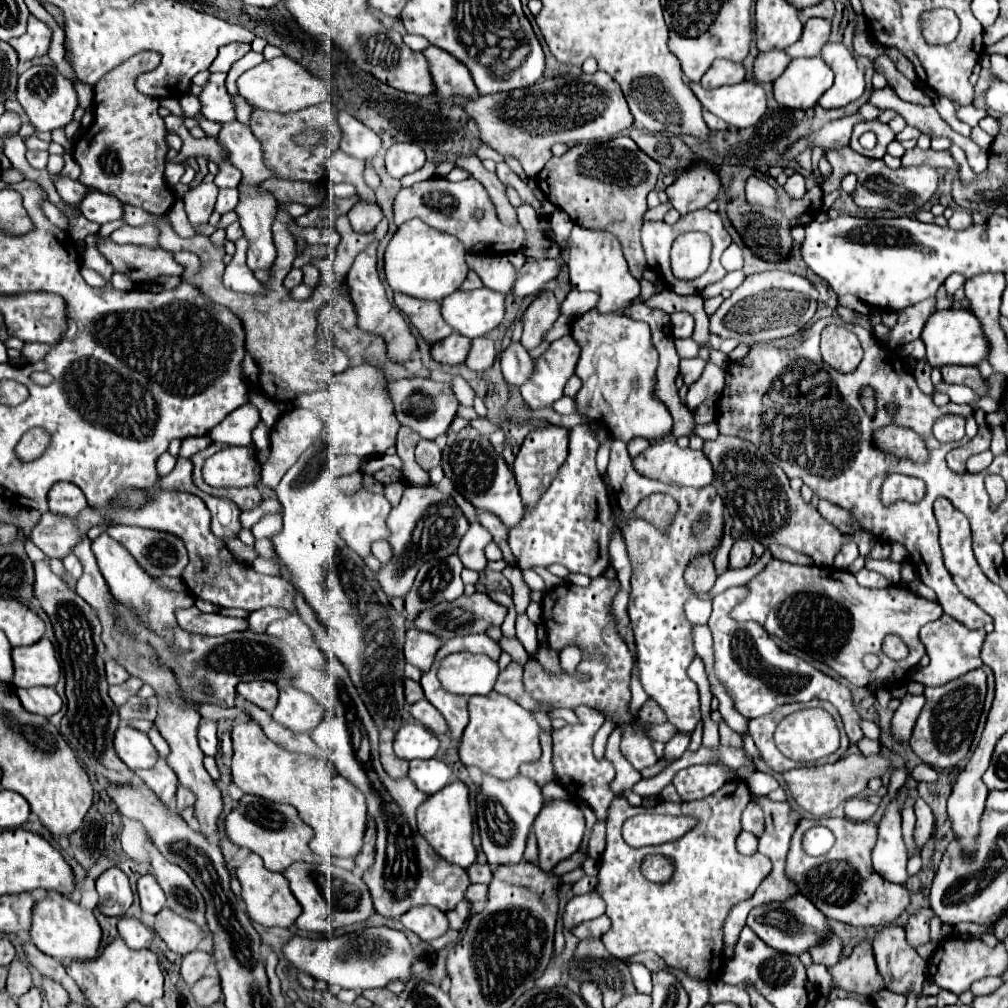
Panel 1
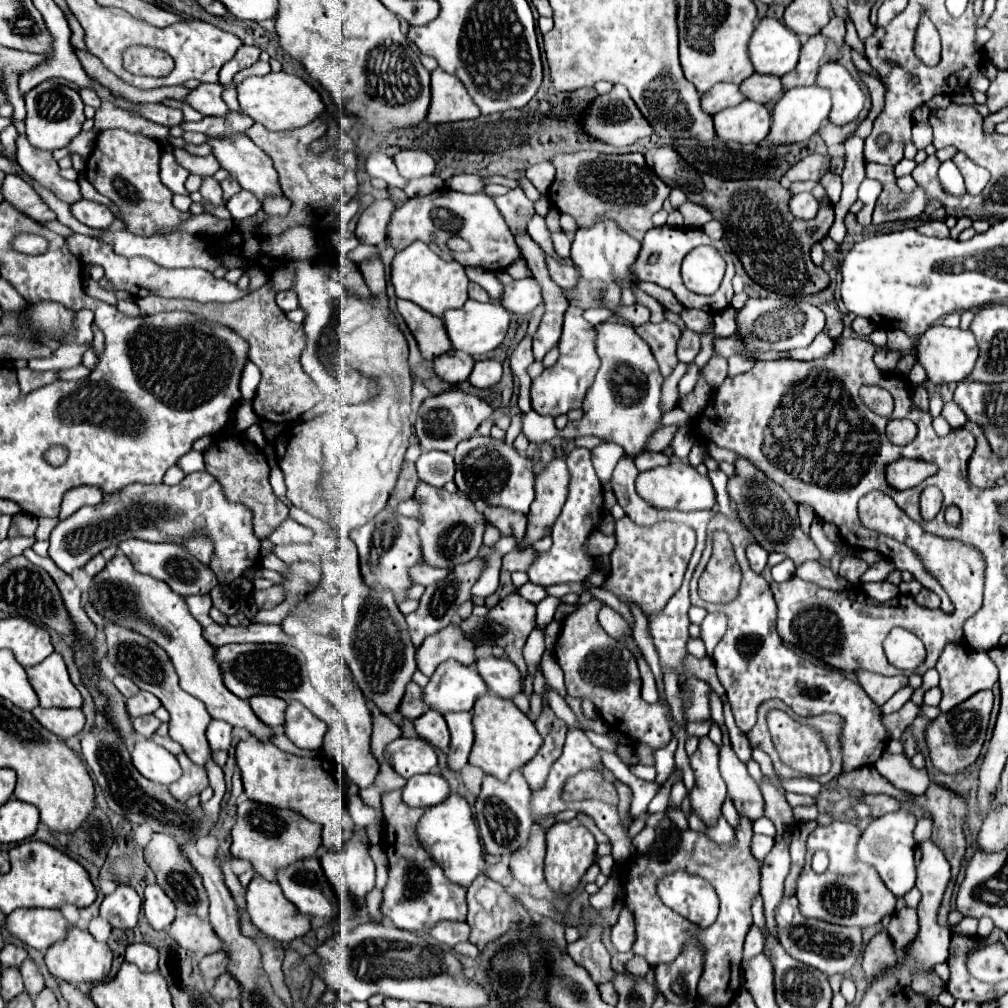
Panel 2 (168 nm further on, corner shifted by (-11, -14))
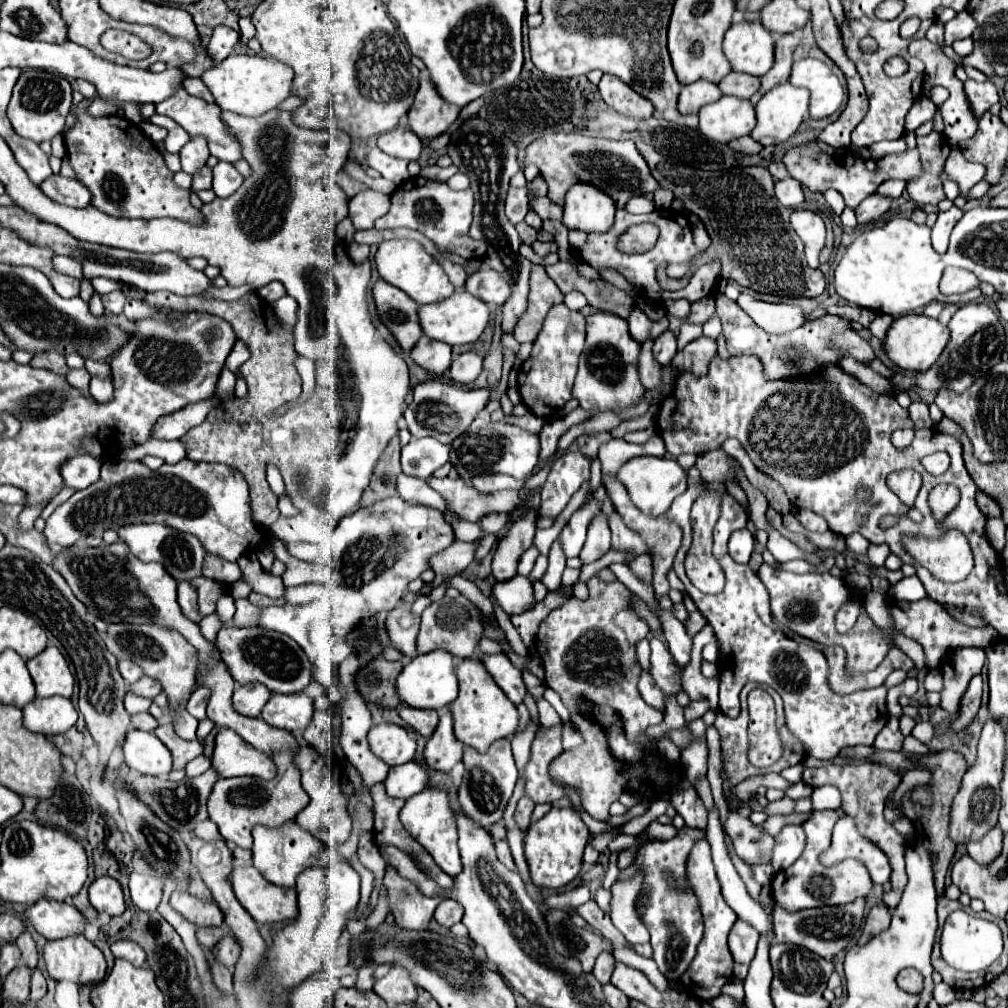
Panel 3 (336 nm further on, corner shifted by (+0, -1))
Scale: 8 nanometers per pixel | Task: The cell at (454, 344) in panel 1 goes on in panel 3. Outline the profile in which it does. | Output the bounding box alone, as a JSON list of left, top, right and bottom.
[411,337,453,375]

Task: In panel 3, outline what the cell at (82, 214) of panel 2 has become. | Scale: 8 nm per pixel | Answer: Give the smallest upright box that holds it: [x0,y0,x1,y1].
[39,175,91,207]

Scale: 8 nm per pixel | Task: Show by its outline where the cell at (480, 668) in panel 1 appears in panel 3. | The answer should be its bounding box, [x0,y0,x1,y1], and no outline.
[397,651,457,709]

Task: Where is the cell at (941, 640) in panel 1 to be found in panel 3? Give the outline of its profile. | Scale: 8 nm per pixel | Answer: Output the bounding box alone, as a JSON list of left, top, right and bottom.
[941,647,985,715]

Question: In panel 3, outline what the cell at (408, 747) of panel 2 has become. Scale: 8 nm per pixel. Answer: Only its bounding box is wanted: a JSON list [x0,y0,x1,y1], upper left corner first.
[369,723,415,765]

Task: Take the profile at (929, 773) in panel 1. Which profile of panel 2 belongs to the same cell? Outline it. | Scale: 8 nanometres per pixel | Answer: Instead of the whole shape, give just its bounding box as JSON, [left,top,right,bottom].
[874,752,928,794]

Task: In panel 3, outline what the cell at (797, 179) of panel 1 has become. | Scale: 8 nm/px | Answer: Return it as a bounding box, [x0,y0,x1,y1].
[775,177,803,207]

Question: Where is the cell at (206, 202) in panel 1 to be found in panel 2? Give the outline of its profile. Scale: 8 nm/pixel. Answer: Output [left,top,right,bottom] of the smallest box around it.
[200,176,224,206]

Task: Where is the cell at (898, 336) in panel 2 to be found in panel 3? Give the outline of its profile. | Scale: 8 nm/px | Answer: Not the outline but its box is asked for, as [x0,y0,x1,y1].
[869,313,893,341]

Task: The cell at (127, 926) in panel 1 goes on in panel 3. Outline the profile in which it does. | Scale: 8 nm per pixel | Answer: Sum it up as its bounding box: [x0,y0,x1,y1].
[111,939,145,967]

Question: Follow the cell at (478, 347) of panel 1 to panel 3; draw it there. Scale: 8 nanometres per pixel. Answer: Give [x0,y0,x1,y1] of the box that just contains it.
[449,351,483,385]

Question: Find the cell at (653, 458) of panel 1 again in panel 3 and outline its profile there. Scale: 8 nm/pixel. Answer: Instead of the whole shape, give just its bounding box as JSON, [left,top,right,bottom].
[617,457,687,517]

